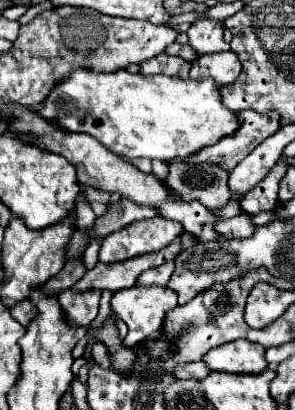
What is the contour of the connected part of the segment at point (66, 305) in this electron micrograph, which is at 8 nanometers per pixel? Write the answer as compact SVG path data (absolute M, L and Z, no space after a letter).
M69 288L69 290L61 290L61 294L59 294L61 308L63 308L65 316L69 318L69 322L73 322L77 326L85 326L85 328L97 316L99 298L101 298L101 294L97 294L97 290L87 290L85 294L77 294L77 290Z

